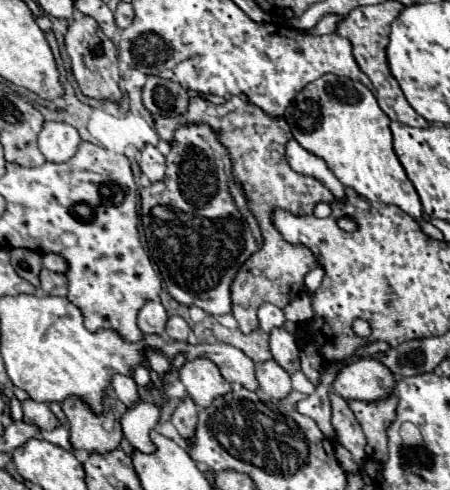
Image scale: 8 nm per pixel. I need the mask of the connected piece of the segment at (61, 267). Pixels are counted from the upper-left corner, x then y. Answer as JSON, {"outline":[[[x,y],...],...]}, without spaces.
{"outline":[[[44,254],[42,258],[44,258],[44,268],[48,268],[52,272],[60,272],[60,274],[66,272],[66,260],[62,256],[58,256],[58,254]]]}

